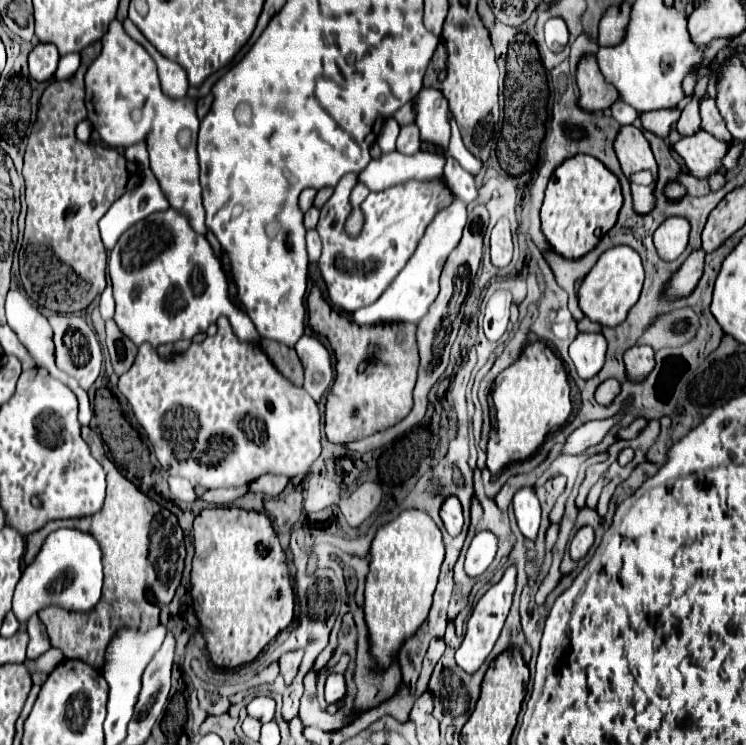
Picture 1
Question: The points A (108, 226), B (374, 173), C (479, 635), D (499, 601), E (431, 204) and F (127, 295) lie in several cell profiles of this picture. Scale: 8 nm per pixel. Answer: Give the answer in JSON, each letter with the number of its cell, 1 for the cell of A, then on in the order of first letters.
{"A":1,"B":2,"C":3,"D":3,"E":4,"F":5}

